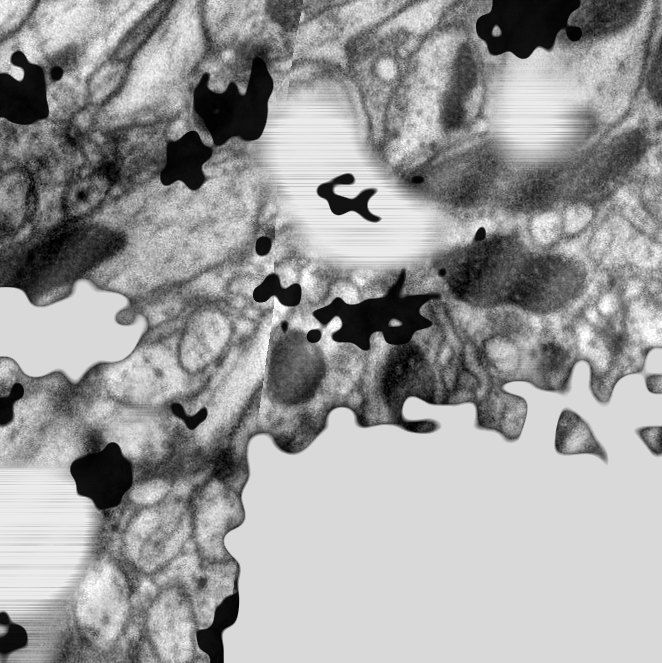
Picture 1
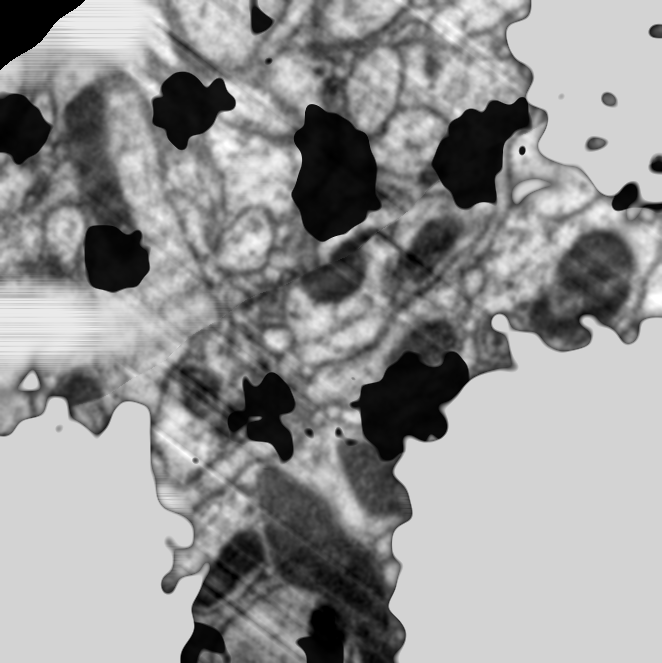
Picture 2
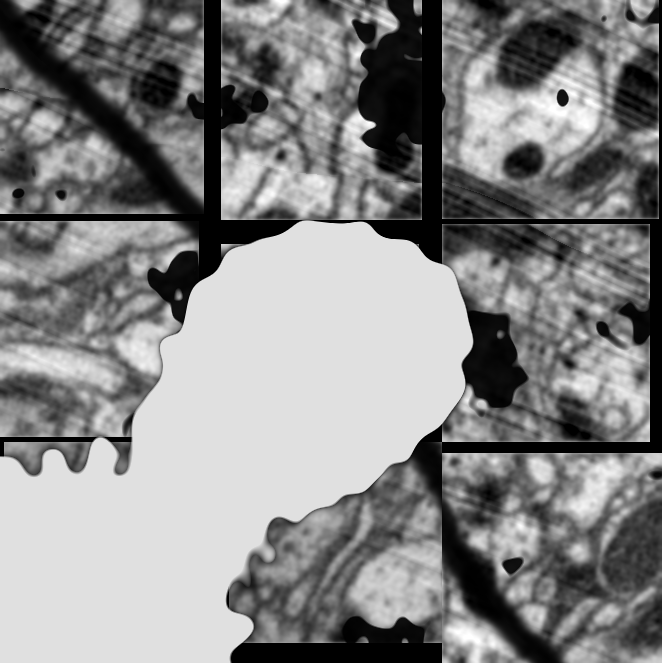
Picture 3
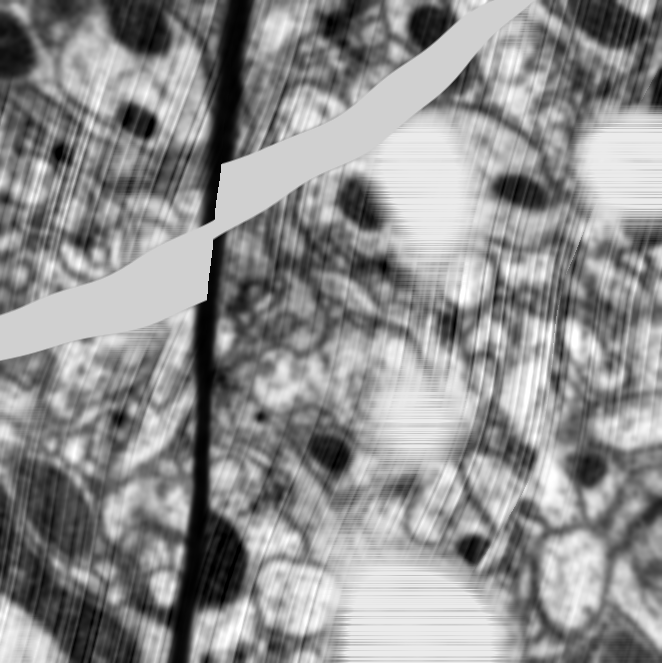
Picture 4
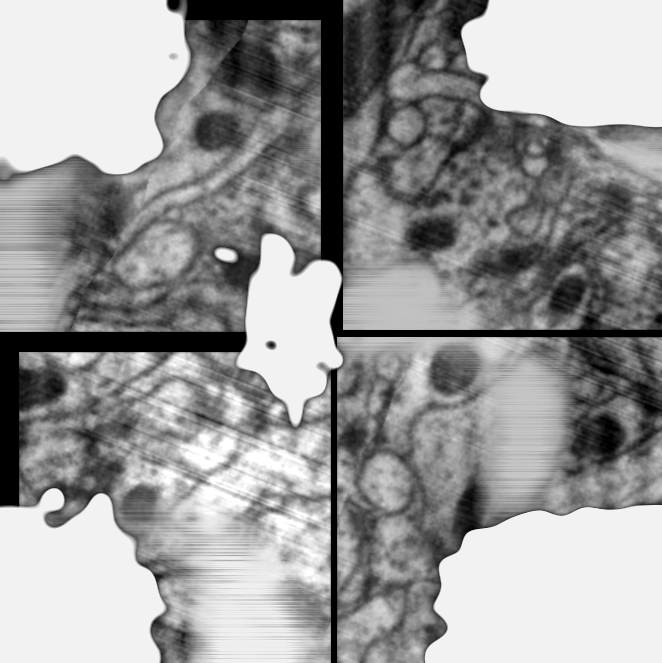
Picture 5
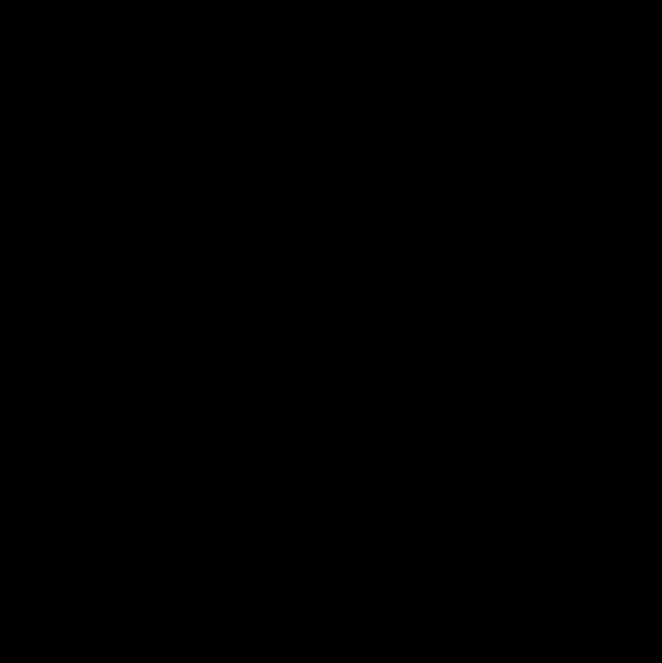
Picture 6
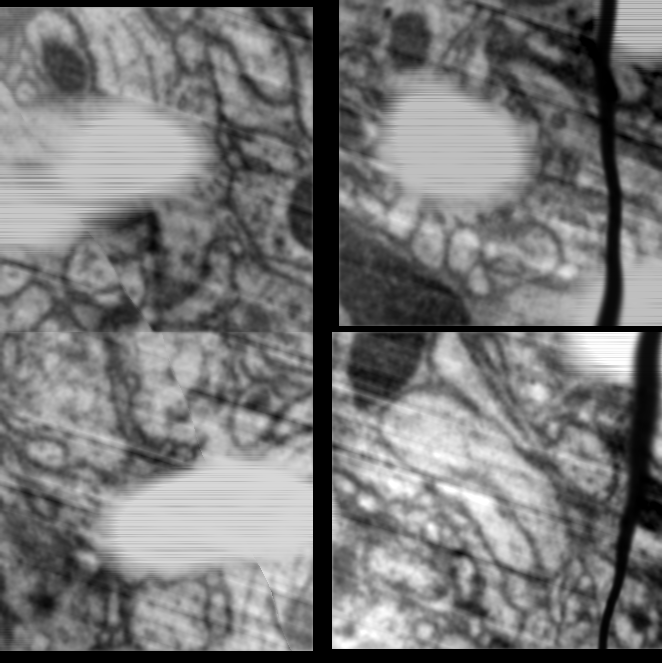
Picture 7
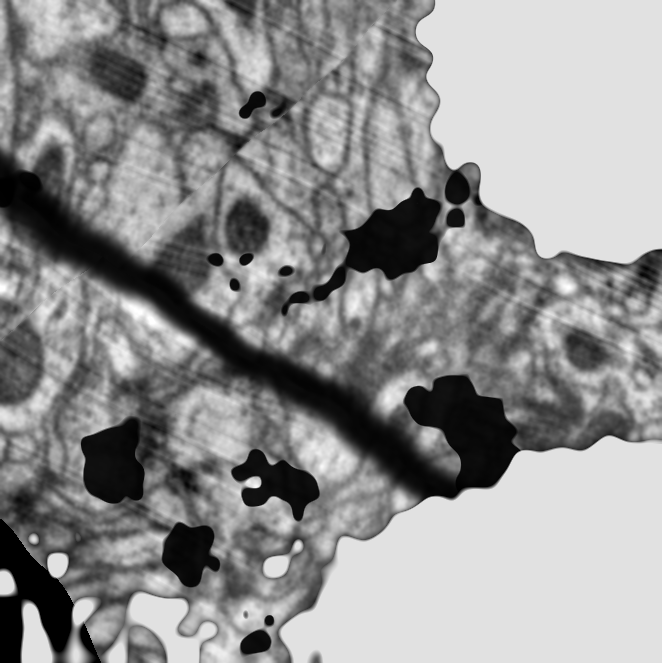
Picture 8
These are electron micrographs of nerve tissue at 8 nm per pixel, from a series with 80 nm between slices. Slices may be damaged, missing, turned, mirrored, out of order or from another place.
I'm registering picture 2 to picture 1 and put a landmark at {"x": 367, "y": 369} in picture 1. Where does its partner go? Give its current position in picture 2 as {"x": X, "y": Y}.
{"x": 382, "y": 326}

